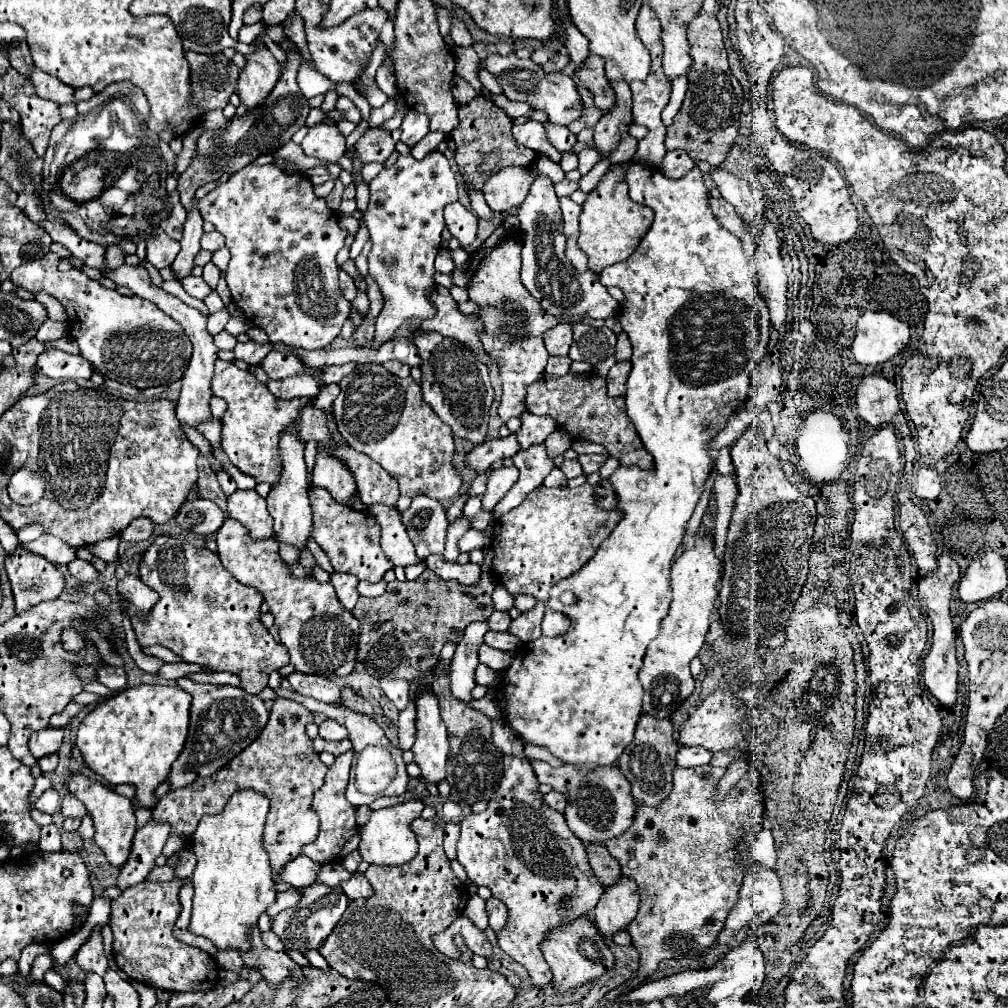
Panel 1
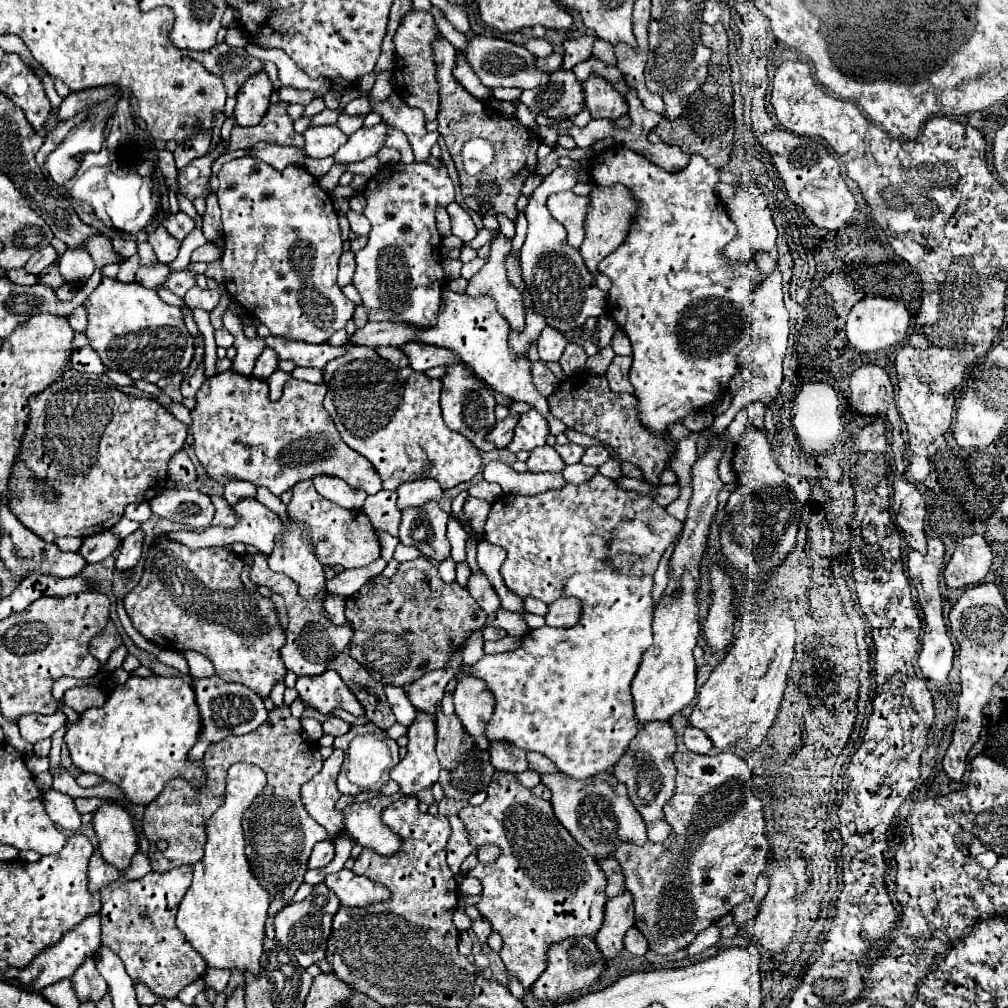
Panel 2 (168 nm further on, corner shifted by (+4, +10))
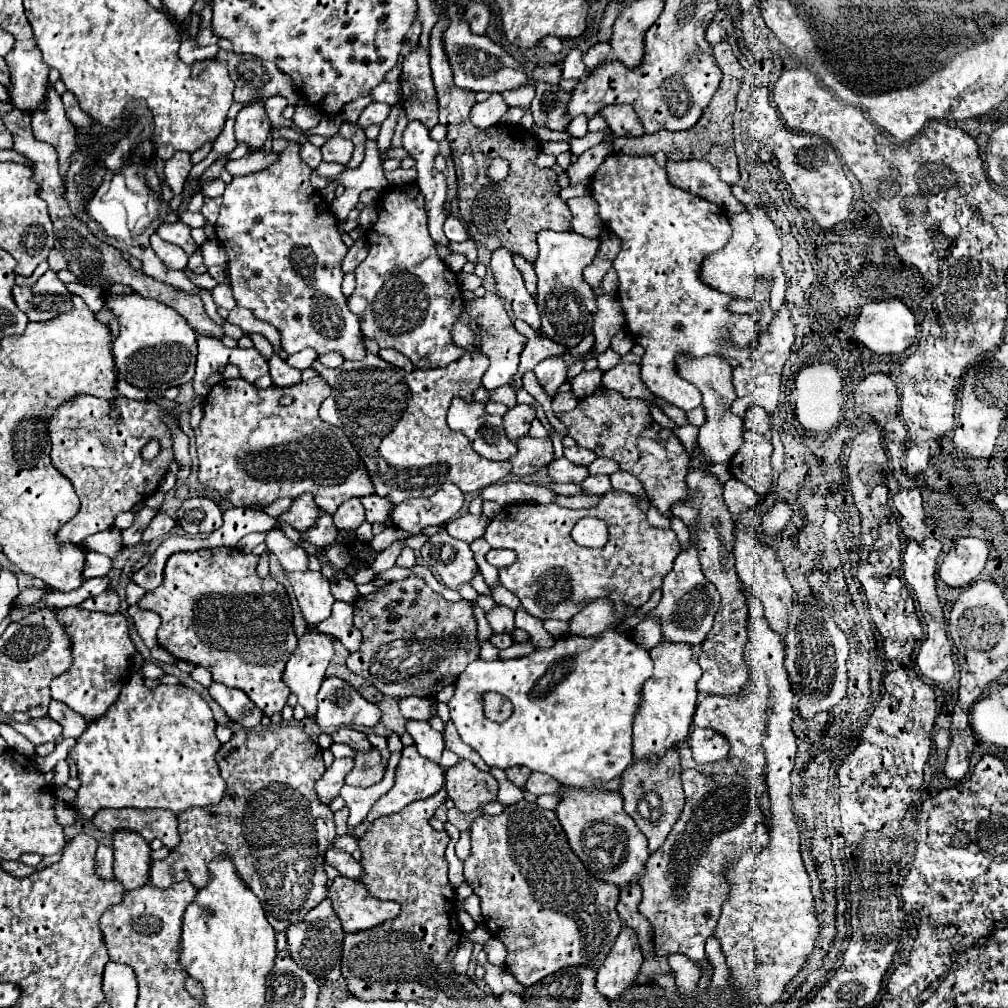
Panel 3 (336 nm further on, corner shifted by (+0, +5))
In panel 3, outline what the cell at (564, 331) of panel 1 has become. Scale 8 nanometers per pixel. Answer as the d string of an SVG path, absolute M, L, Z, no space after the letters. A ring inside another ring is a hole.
M552 356L552 358L542 360L534 368L534 374L536 374L540 386L548 392L548 396L554 396L556 390L558 390L558 386L566 382L568 366L566 366L566 362L560 356Z

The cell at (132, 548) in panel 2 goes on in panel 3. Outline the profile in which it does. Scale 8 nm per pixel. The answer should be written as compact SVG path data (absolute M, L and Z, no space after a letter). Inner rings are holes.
M158 512L156 514L156 518L150 522L150 526L144 530L144 534L142 534L142 542L152 542L154 538L162 538L166 532L170 532L174 528L174 520L168 516L168 514L164 514L164 512Z

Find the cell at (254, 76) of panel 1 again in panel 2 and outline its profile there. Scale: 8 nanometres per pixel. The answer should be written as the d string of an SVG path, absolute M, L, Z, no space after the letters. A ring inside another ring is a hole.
M264 71L252 75L252 79L248 79L248 83L236 95L236 109L234 109L236 125L240 127L258 125L264 113L268 111L270 95L272 95L272 85L268 75Z

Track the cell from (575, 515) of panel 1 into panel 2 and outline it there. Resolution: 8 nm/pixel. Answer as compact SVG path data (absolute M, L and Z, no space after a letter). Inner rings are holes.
M596 473L584 485L566 485L560 491L546 491L540 495L506 495L502 501L492 503L484 525L484 541L500 545L508 551L506 561L500 567L500 575L506 587L518 597L536 597L550 605L564 595L564 581L580 571L596 571L608 565L608 541L612 529L624 519L642 519L652 533L662 535L664 541L646 559L638 561L640 573L652 577L662 553L676 541L682 531L682 521L674 519L648 495L636 491L624 491L616 481Z

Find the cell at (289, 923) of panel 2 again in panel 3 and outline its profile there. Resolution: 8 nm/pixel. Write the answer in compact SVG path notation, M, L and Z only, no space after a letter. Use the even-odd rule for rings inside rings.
M330 898L322 900L316 908L312 908L302 922L292 924L286 930L286 936L288 936L288 952L300 968L308 970L310 974L316 974L318 980L336 982L340 978L340 958L342 958L344 930L340 926L340 918L336 918L336 912L332 908Z

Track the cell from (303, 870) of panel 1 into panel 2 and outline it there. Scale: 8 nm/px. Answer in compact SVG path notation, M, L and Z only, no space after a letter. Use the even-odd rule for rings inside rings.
M320 841L318 845L314 845L314 851L312 851L310 861L308 861L308 867L310 869L326 867L332 859L334 859L334 843L332 841Z

